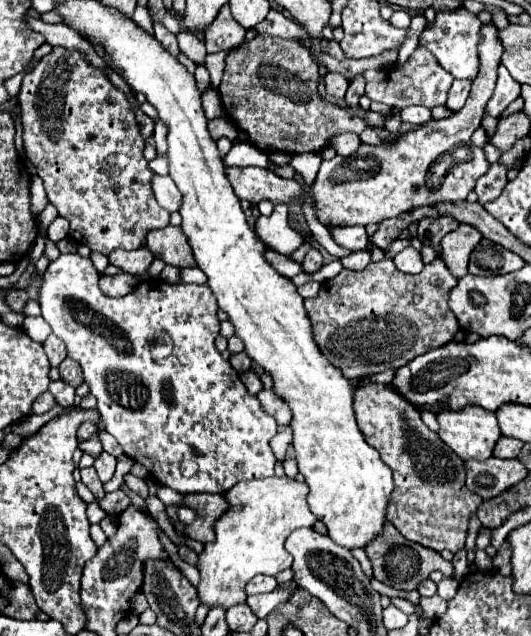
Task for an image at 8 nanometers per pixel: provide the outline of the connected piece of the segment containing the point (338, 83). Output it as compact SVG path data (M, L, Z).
M328 73L326 79L326 91L334 97L344 97L346 95L346 89L348 89L348 79L344 79L344 75L340 73Z

